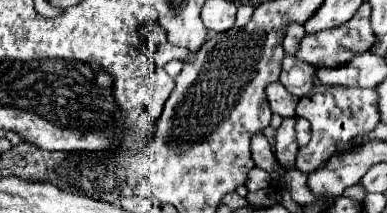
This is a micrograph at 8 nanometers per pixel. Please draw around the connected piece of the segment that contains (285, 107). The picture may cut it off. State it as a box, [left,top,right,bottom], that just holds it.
[266,82,298,118]

